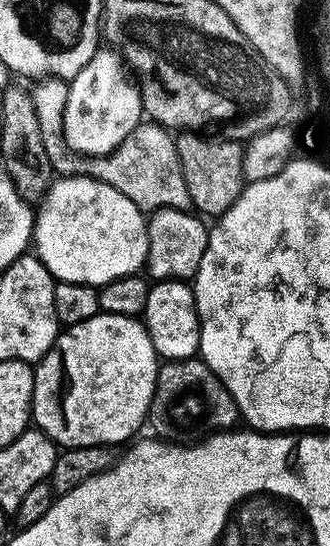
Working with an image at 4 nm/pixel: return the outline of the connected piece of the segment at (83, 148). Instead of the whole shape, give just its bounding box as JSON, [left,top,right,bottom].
[62,51,143,157]

